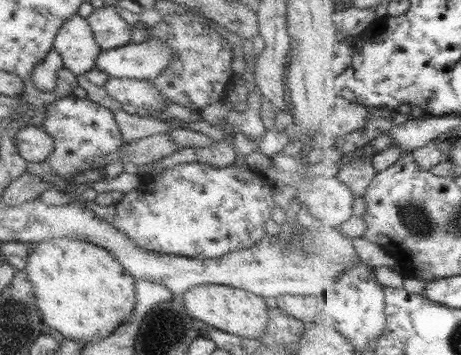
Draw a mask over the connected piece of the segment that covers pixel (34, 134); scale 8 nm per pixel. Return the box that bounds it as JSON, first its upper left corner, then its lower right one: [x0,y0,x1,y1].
[16,126,54,162]

